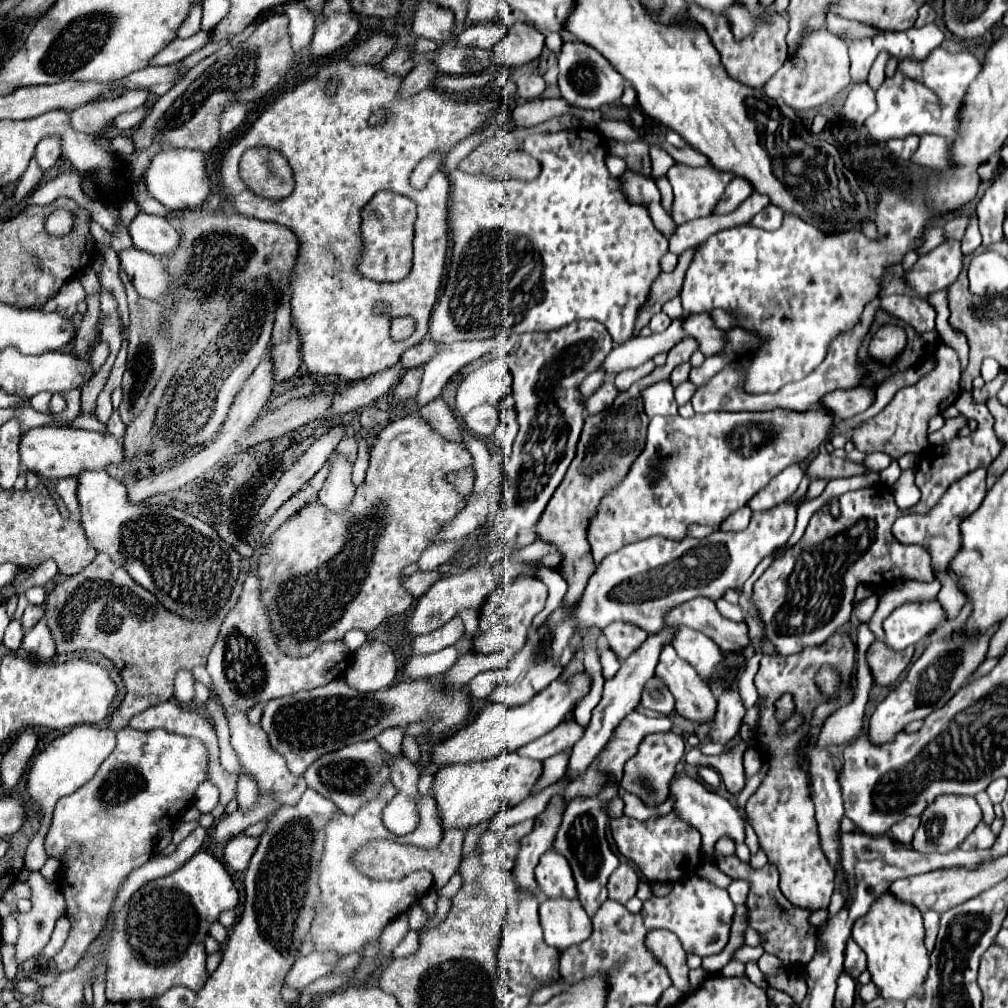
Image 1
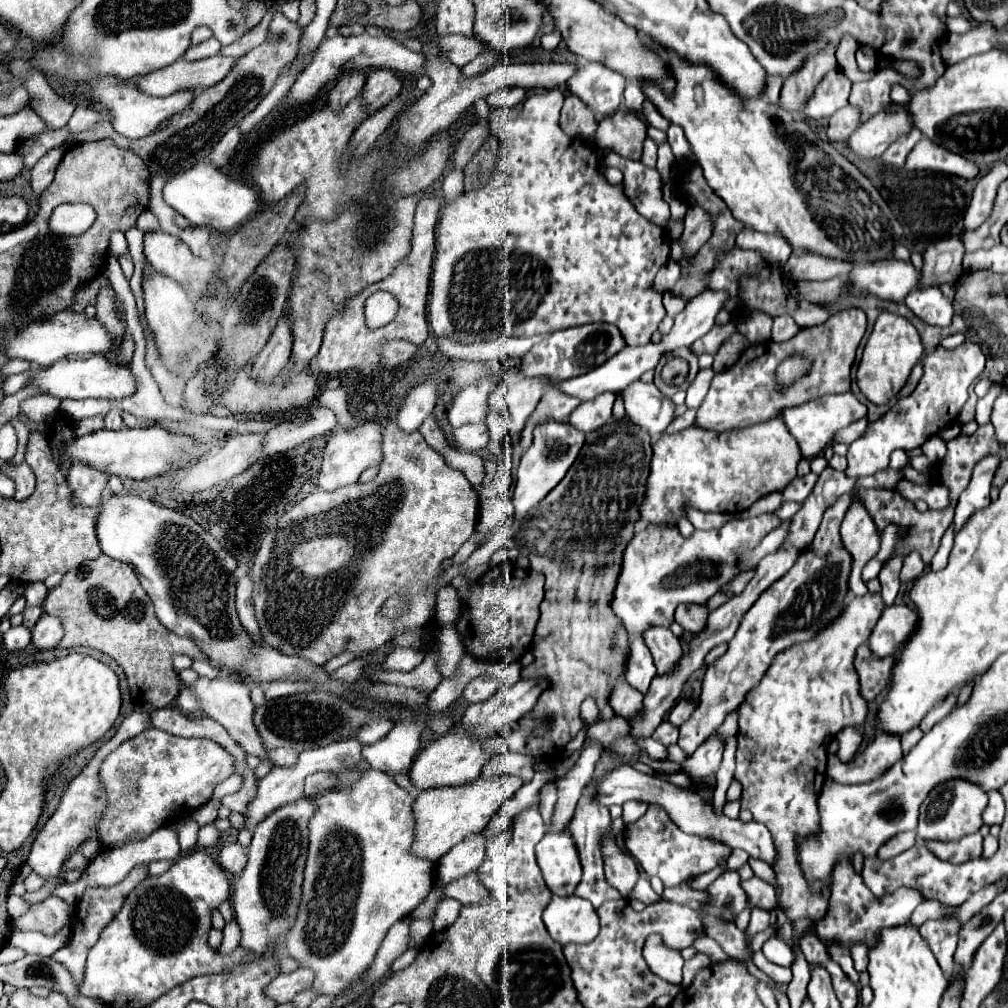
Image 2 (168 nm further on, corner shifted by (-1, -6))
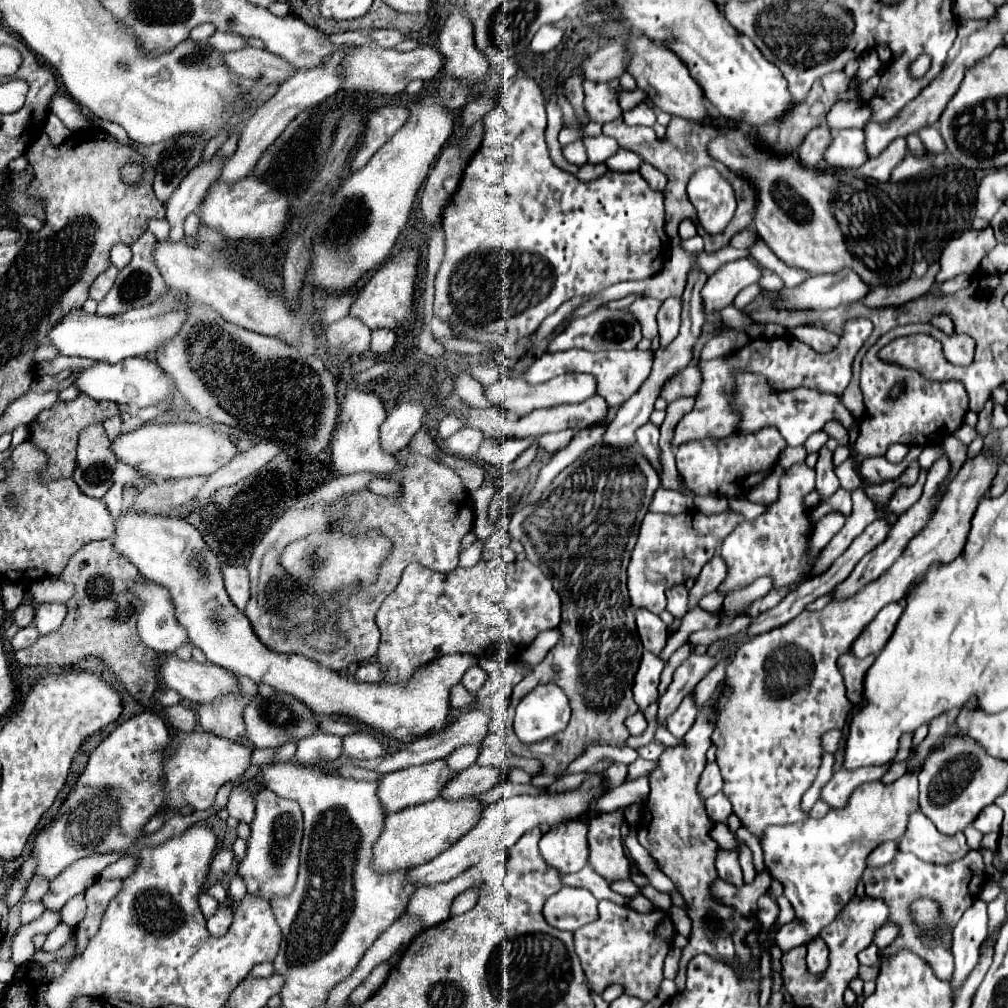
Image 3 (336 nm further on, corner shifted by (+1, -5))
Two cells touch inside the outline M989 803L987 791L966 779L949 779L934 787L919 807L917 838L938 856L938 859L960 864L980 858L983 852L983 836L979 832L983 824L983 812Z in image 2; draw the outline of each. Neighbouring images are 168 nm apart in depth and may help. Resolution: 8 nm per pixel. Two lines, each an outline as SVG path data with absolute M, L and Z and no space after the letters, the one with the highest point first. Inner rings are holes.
M961 778L949 779L948 782L941 783L928 793L919 807L918 841L956 841L965 835L979 832L983 824L983 812L988 803L987 791L976 783Z
M976 832L956 841L923 840L922 842L933 855L938 856L938 859L960 864L982 856L982 840L981 833Z

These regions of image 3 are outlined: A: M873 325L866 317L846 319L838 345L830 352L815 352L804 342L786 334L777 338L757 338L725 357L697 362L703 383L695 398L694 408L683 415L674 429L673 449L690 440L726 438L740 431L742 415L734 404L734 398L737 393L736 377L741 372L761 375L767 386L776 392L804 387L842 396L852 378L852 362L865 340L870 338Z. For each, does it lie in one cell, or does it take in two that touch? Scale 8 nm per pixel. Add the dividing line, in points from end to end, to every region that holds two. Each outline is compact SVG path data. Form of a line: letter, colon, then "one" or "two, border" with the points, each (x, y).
A: one

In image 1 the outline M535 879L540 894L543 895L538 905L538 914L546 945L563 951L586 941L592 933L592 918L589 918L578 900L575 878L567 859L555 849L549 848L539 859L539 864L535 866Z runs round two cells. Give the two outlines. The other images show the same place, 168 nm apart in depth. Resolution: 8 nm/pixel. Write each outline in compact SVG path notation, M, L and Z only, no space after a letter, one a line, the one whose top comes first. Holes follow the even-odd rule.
M549 848L535 866L535 879L540 894L546 898L578 898L575 878L567 859Z
M541 897L538 914L544 942L558 951L586 941L592 933L592 918L578 898Z

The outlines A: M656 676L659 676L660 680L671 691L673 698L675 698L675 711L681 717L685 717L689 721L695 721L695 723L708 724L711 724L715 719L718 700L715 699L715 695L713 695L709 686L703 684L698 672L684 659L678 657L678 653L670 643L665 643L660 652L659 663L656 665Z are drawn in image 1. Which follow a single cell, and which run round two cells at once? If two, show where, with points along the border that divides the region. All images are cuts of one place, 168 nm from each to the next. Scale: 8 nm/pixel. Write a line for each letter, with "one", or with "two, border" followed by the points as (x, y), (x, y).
A: one

